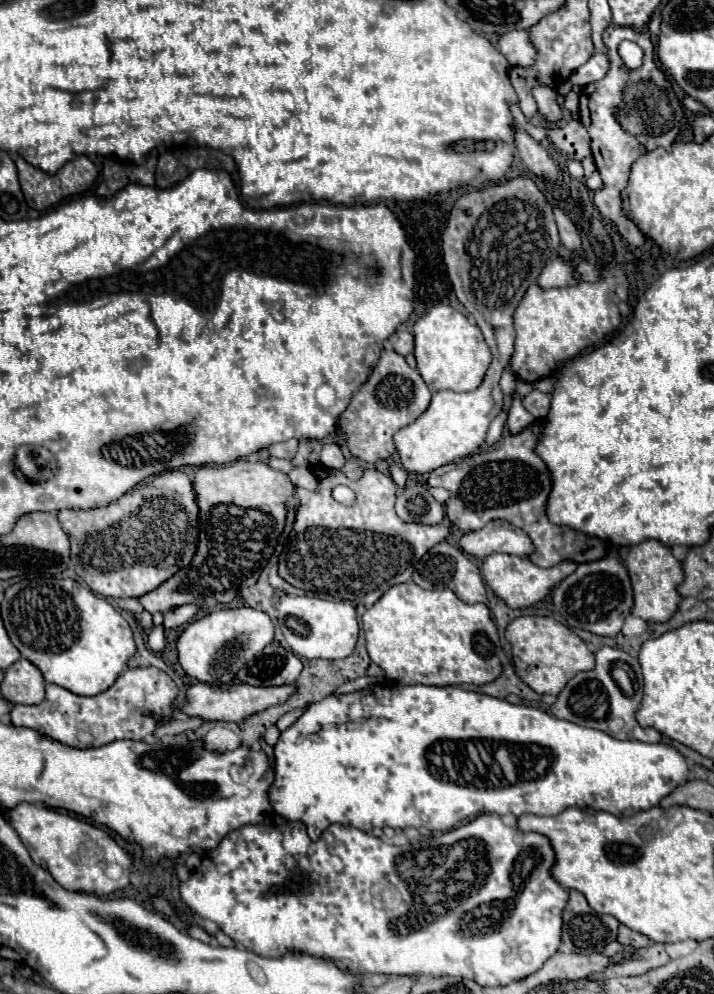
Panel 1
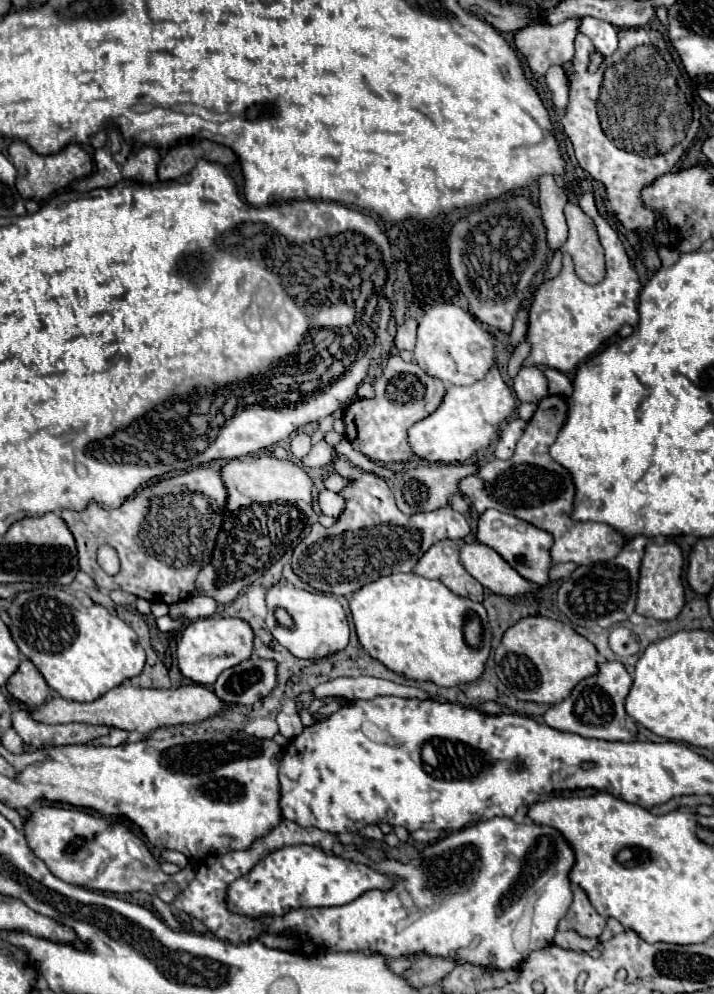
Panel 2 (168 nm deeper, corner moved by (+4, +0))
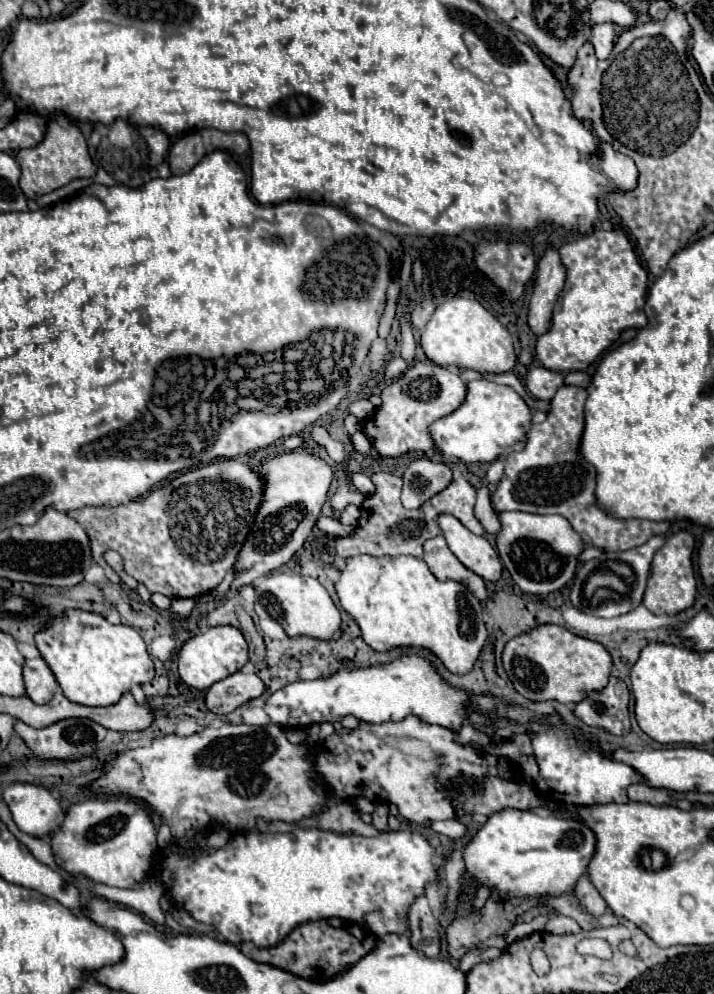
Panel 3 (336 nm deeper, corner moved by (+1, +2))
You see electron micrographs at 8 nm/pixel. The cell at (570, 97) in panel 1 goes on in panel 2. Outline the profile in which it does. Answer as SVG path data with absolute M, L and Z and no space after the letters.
M551 67L545 75L545 81L547 81L547 87L553 95L555 109L565 113L565 107L569 103L569 79L567 79L563 67Z

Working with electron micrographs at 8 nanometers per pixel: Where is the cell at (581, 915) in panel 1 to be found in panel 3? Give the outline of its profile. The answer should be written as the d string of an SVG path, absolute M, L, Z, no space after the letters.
M582 875L582 877L578 879L578 883L576 883L576 897L580 899L582 907L584 907L588 913L592 913L592 915L604 915L606 909L608 909L606 901L604 901L602 895L598 893L598 889L590 883L588 875Z

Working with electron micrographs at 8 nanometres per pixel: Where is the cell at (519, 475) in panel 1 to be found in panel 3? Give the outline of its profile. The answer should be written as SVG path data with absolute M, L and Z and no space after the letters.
M564 385L556 391L552 399L552 409L548 411L548 419L540 425L532 425L526 447L520 453L512 453L510 459L506 459L506 471L502 481L498 483L494 495L492 495L492 505L498 511L526 511L526 513L558 513L570 521L570 525L580 533L582 541L590 547L600 547L604 551L626 551L644 545L650 537L654 535L666 535L672 529L670 521L648 521L648 519L616 519L612 517L606 509L598 507L596 501L596 487L594 487L594 467L580 455L580 441L584 433L584 403L586 403L586 389L584 387L572 387Z

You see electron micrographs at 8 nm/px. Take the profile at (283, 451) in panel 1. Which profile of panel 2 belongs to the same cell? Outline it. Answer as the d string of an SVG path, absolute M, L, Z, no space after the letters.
M305 433L295 435L295 437L291 439L291 443L289 443L289 451L291 451L291 455L293 455L295 459L305 457L305 455L309 453L309 449L311 449L311 441L309 441L309 435L305 435Z

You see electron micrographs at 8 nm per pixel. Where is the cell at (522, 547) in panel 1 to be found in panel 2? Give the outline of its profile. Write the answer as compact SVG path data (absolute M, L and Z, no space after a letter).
M487 509L479 521L477 541L495 549L513 569L517 569L531 583L535 583L535 585L549 583L547 571L553 565L551 557L549 557L549 547L553 545L553 537L547 531L541 531L541 529L533 527L531 523L525 523L513 515L499 513L497 509Z

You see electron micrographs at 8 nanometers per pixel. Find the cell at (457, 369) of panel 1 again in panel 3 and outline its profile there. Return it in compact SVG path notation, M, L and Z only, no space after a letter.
M454 297L436 307L436 313L422 331L422 349L426 357L444 367L468 367L480 373L506 373L516 363L516 353L508 329L478 301Z

